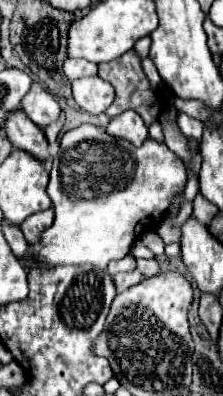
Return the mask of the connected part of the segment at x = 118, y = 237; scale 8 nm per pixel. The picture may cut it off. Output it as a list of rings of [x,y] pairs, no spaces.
[[[79,125],[61,137],[61,151],[53,159],[47,193],[53,201],[55,221],[41,233],[35,245],[29,245],[29,253],[41,265],[91,263],[105,269],[111,259],[123,259],[131,251],[137,237],[141,237],[145,231],[157,229],[163,223],[163,213],[167,211],[171,197],[183,191],[185,183],[185,163],[163,143],[147,139],[141,147],[135,147],[129,141],[109,137],[105,129],[95,125]]]

